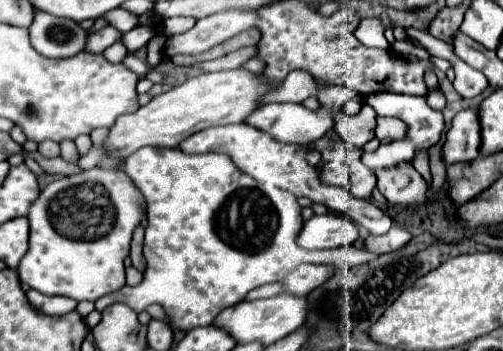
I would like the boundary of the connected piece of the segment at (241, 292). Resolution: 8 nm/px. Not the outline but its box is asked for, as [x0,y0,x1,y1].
[95,147,375,329]

